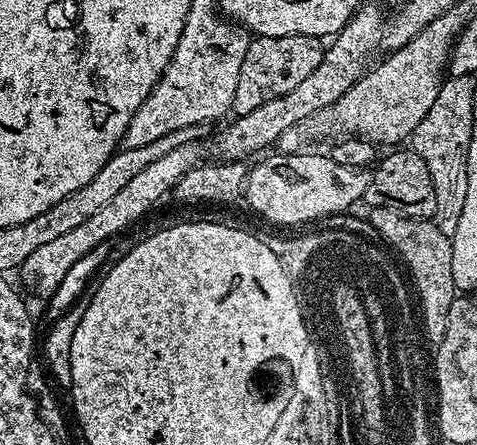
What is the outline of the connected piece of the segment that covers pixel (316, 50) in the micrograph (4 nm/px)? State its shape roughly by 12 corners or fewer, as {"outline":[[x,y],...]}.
{"outline":[[317,35],[251,38],[232,108],[252,113],[316,73]]}

